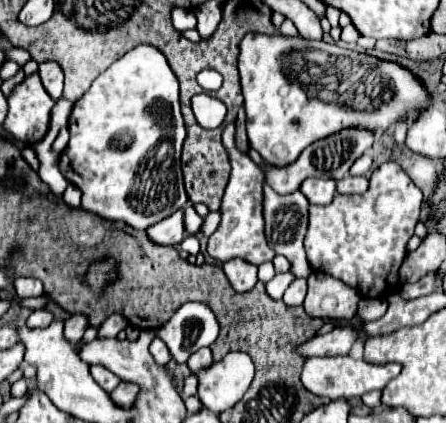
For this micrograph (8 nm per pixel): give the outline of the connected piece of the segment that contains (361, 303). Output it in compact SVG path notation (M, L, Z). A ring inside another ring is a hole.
M362 296L358 300L358 318L366 320L366 322L378 320L378 318L384 316L386 308L388 308L386 298L366 298L366 296Z

